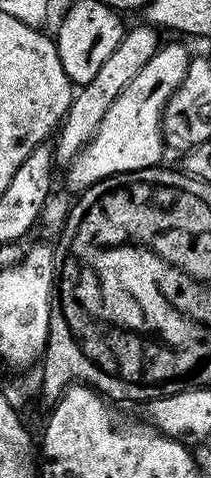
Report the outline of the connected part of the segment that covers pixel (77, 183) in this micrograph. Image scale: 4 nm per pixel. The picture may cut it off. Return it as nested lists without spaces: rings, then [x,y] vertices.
[[[162,44],[151,59],[123,87],[119,99],[111,103],[111,111],[103,115],[103,123],[88,145],[68,166],[69,185],[74,191],[87,189],[104,177],[115,177],[119,173],[134,173],[140,169],[152,169],[158,164],[161,152],[167,146],[161,136],[161,116],[165,114],[165,104],[171,100],[173,93],[183,83],[189,70],[191,54],[181,45]]]

